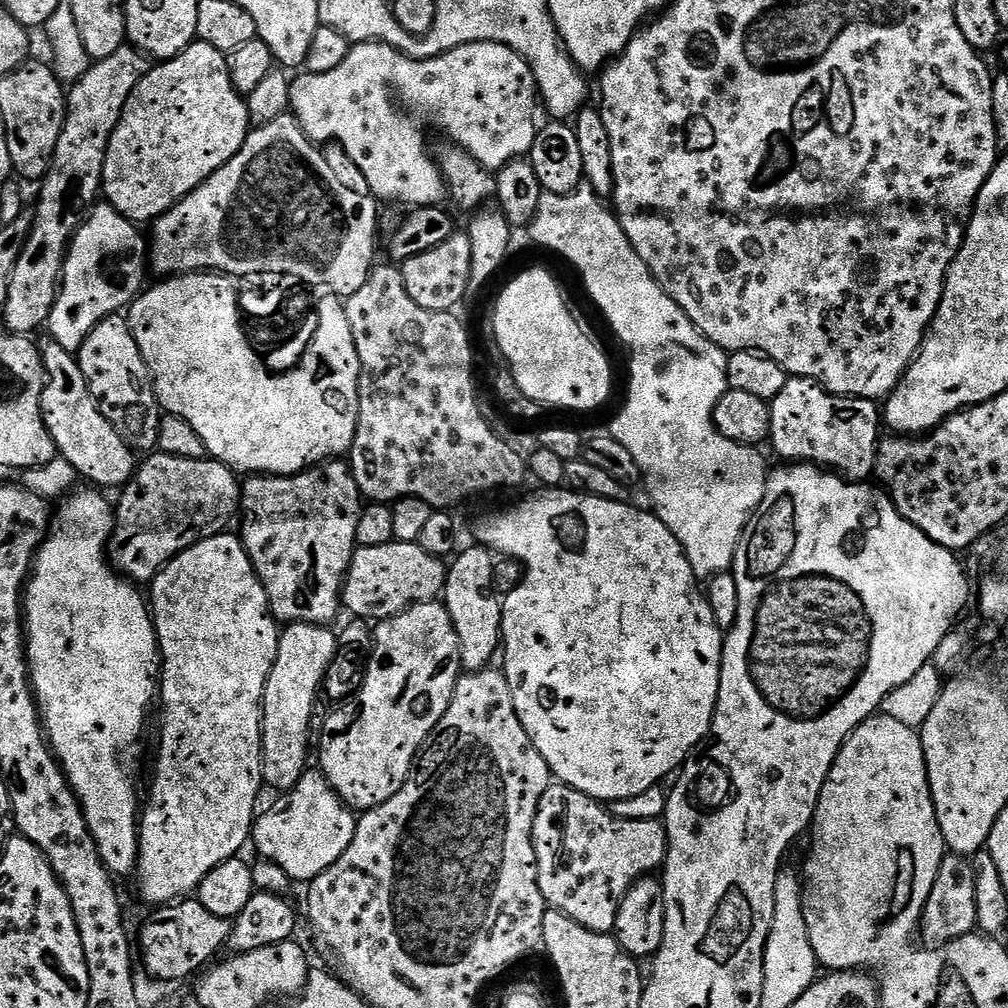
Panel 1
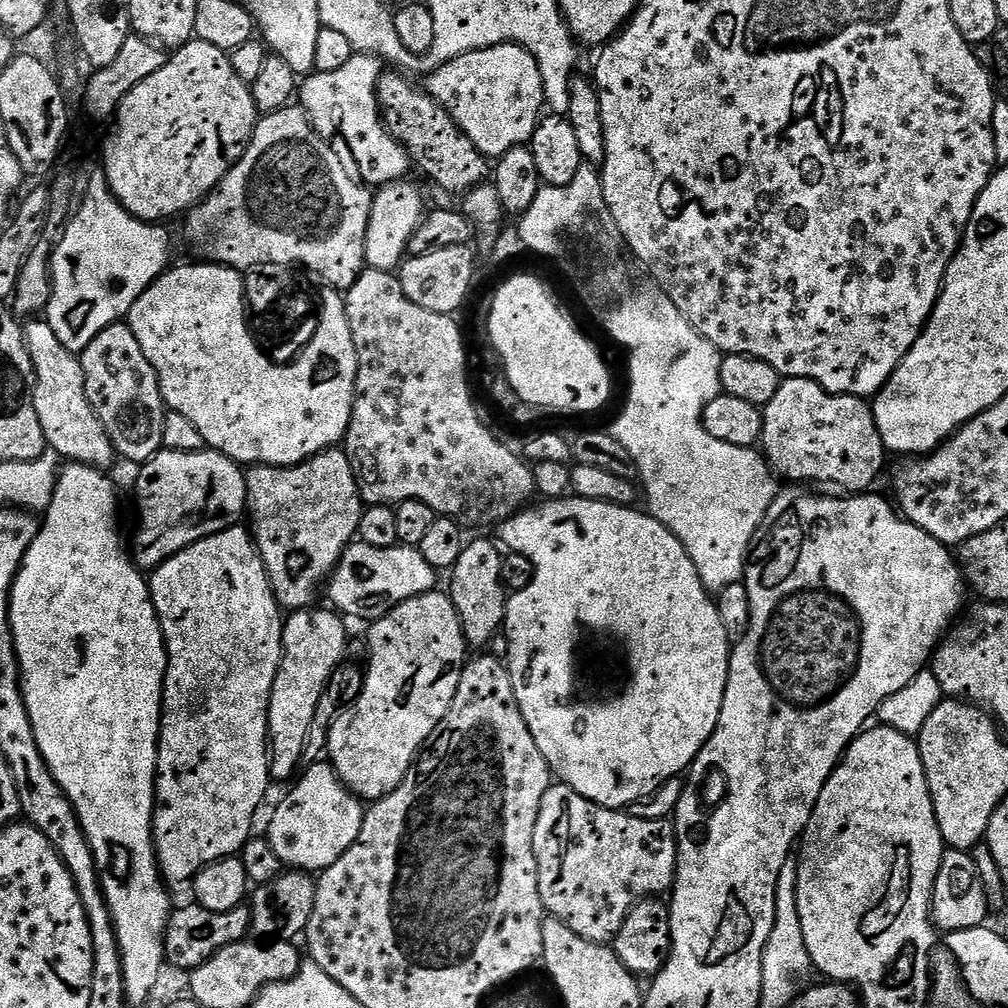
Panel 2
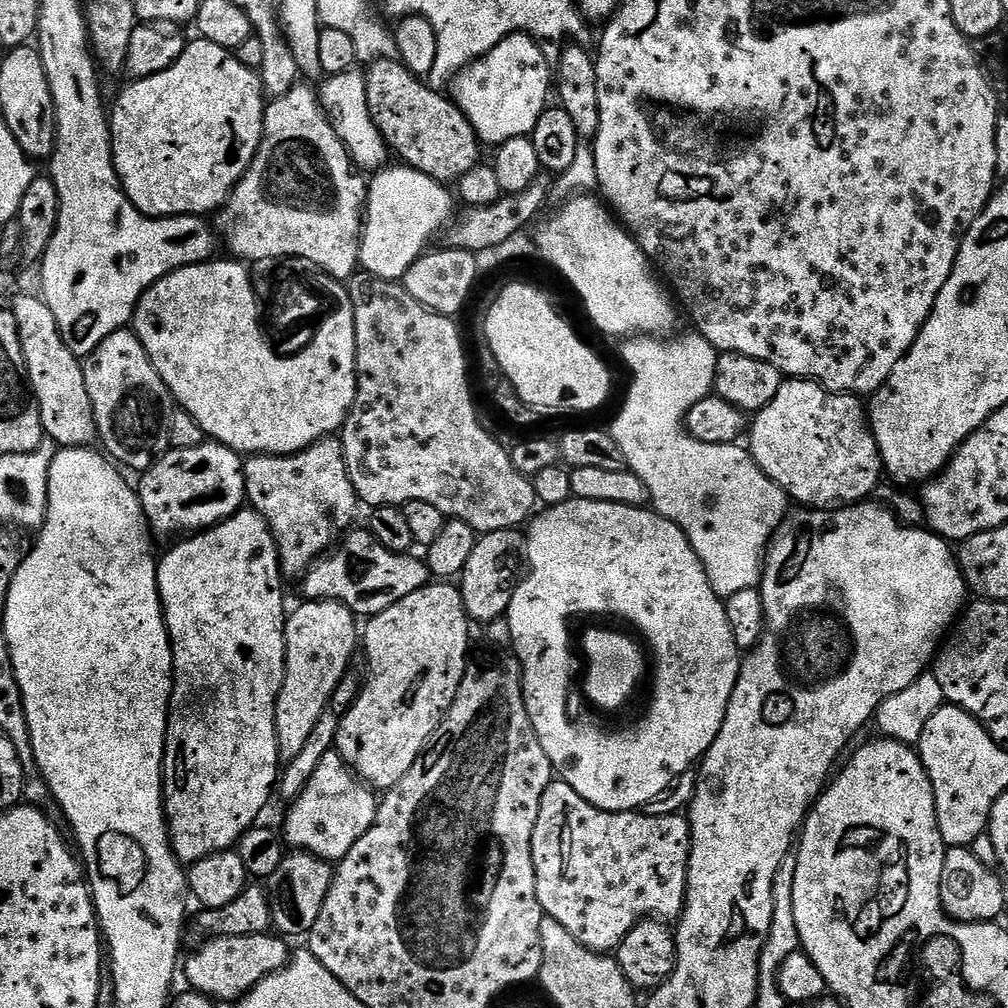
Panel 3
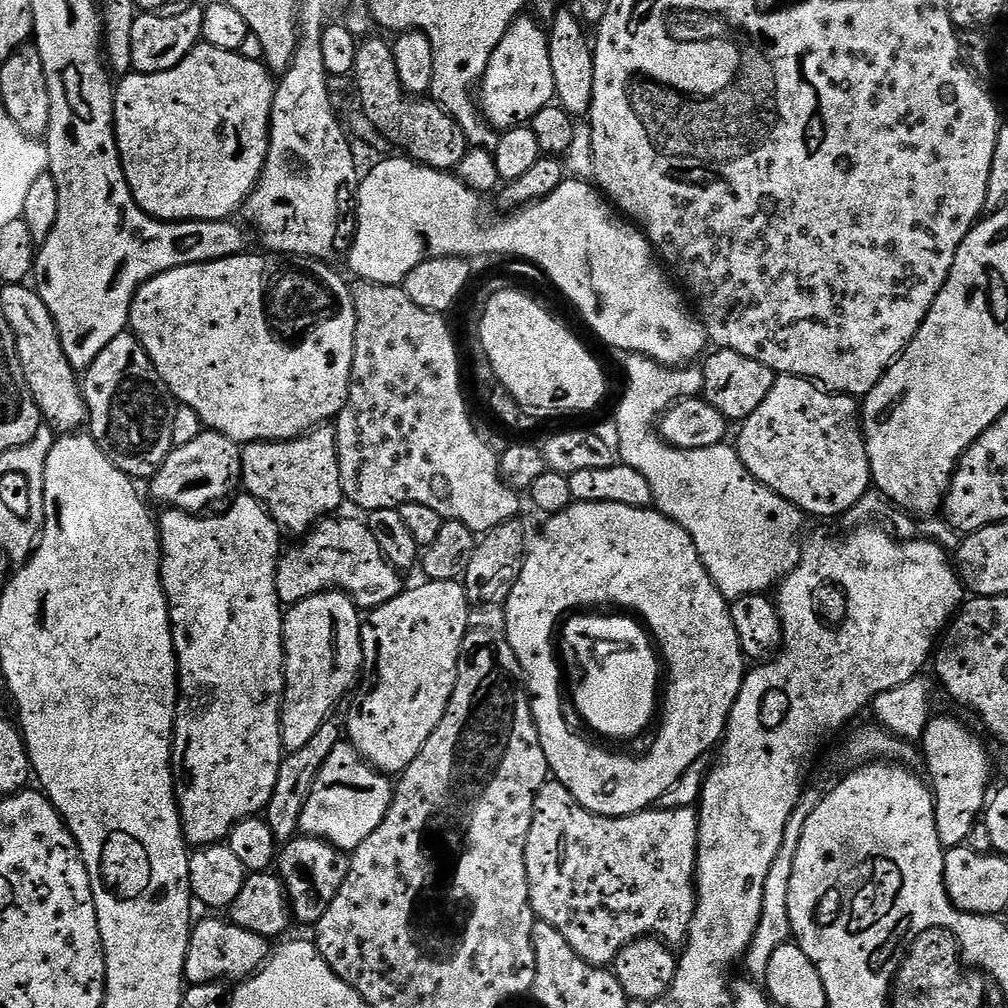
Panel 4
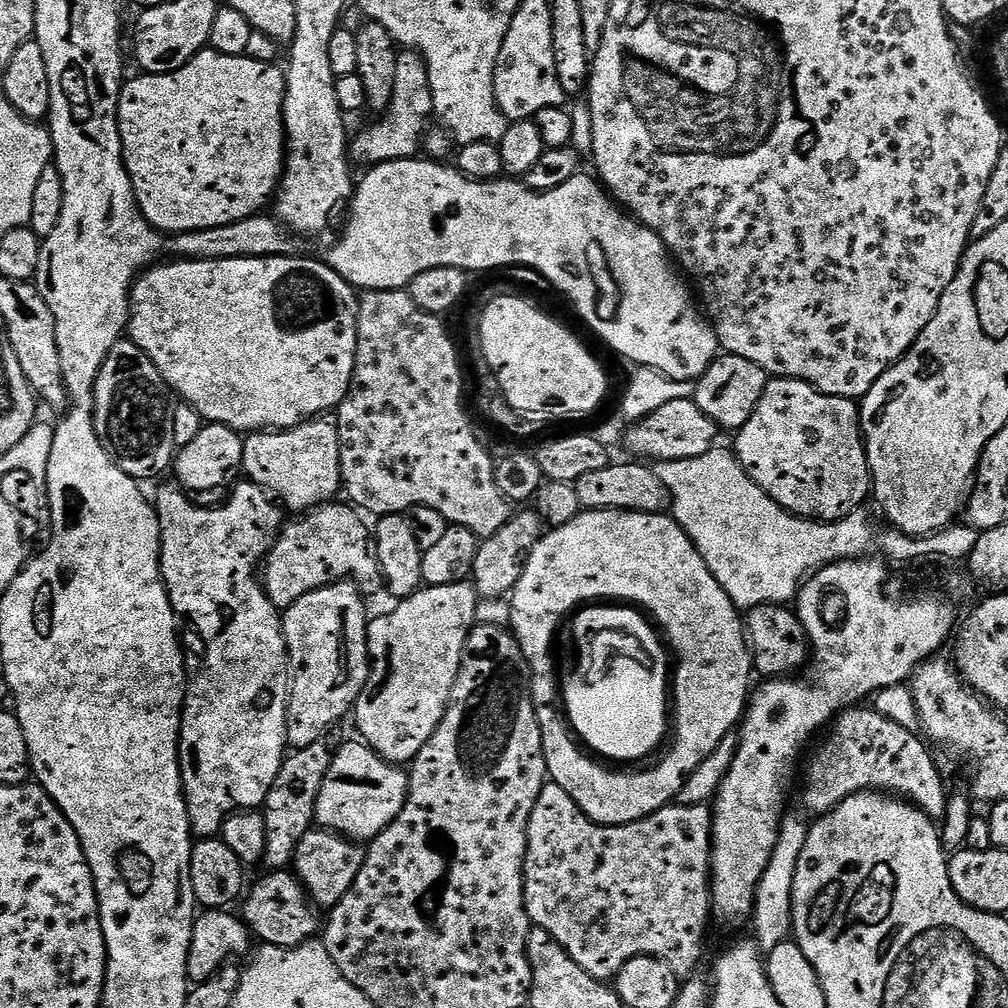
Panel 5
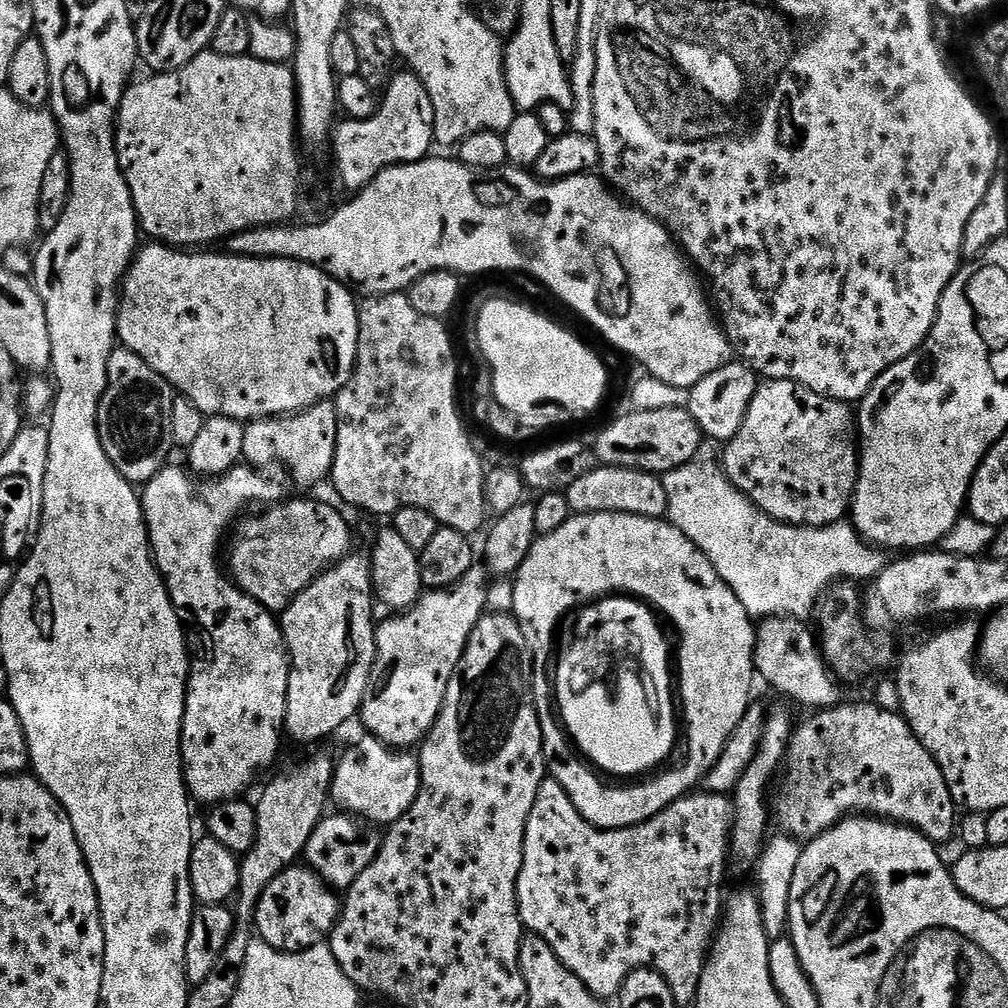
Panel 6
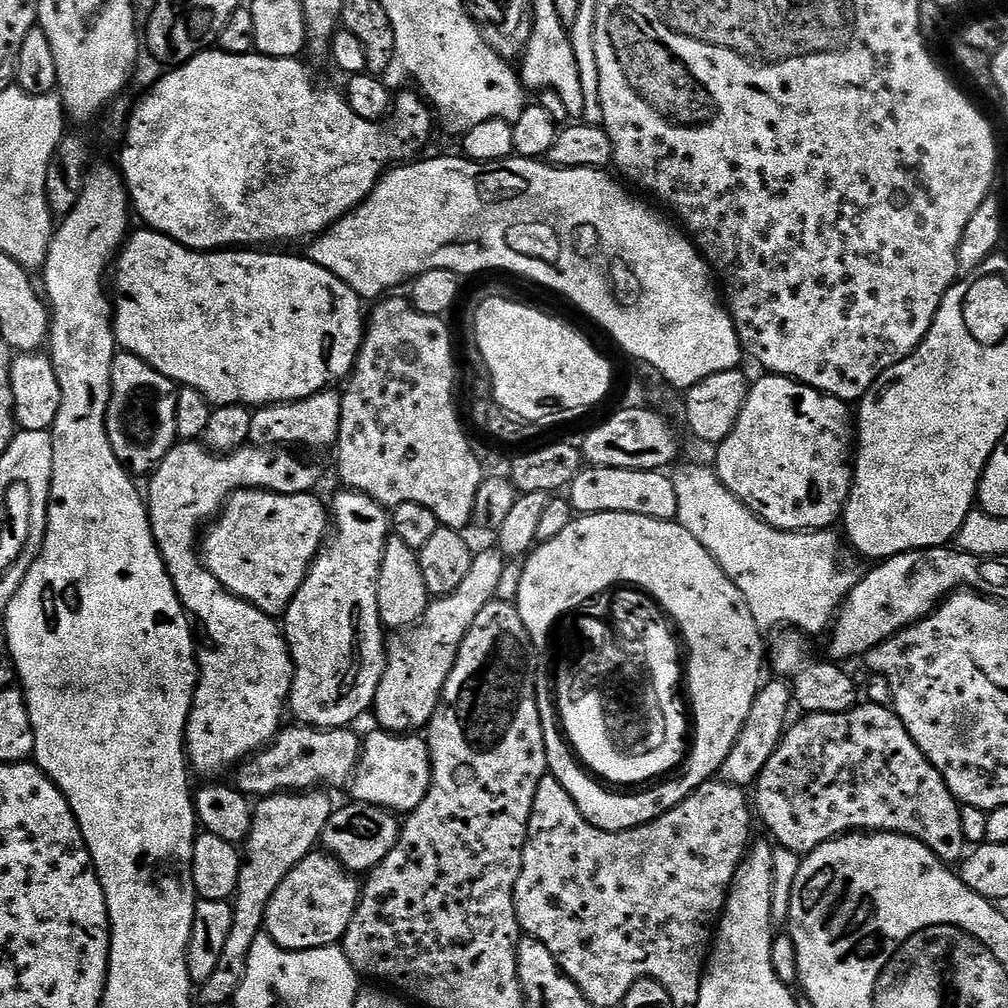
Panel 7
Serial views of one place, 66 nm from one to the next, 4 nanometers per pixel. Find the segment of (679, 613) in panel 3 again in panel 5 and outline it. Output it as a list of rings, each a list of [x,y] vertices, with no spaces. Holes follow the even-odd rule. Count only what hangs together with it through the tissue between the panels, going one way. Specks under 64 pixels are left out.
[[[617,508],[581,510],[573,520],[566,522],[566,526],[558,526],[545,531],[541,535],[539,542],[534,546],[534,550],[524,561],[522,574],[510,593],[510,601],[512,600],[510,631],[520,644],[522,654],[528,663],[532,681],[532,704],[537,711],[545,711],[552,702],[552,664],[548,664],[548,632],[552,632],[552,624],[556,624],[556,616],[560,616],[560,612],[564,612],[564,608],[568,608],[568,604],[576,604],[576,600],[584,600],[584,596],[636,596],[636,600],[644,600],[645,606],[656,611],[658,619],[662,622],[662,627],[668,628],[668,632],[672,632],[672,640],[676,640],[676,648],[680,648],[680,744],[676,744],[676,752],[672,752],[672,756],[668,756],[668,764],[660,764],[660,768],[656,768],[656,772],[648,772],[648,776],[612,776],[612,772],[600,772],[600,768],[596,768],[596,764],[588,764],[588,760],[584,760],[584,756],[580,756],[580,752],[576,752],[576,748],[572,748],[572,744],[568,744],[566,739],[559,736],[553,736],[553,738],[548,736],[544,740],[544,757],[546,758],[551,783],[562,786],[562,790],[566,790],[566,794],[570,794],[570,798],[574,798],[576,805],[594,822],[599,824],[629,824],[635,820],[646,818],[658,809],[673,803],[679,797],[686,778],[690,774],[694,774],[694,770],[698,770],[698,766],[702,766],[702,762],[706,762],[706,758],[710,758],[710,754],[716,749],[718,742],[722,742],[722,738],[726,738],[741,723],[750,699],[750,689],[753,687],[752,651],[749,650],[748,640],[744,637],[741,609],[737,608],[736,603],[730,598],[730,594],[726,594],[726,590],[722,590],[722,586],[718,586],[718,578],[714,578],[714,574],[710,574],[706,562],[702,562],[702,554],[698,554],[698,550],[692,545],[690,537],[676,525],[676,521],[672,519],[671,515],[661,514],[660,512],[623,512]]]

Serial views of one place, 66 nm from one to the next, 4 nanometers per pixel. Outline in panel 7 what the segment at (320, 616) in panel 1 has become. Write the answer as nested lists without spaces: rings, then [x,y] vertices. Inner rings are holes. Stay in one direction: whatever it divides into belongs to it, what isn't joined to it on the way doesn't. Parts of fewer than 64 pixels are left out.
[[[335,387],[322,390],[305,400],[289,404],[268,404],[257,408],[250,418],[247,443],[252,446],[296,446],[305,444],[308,448],[331,449],[340,433],[342,406],[341,393]]]

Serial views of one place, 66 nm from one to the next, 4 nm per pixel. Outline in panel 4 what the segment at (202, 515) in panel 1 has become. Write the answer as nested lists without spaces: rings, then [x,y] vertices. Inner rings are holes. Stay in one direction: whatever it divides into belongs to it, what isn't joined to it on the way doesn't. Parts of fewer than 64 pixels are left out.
[[[212,429],[201,432],[198,438],[190,442],[190,446],[173,448],[166,462],[162,462],[155,476],[151,477],[153,498],[160,504],[168,504],[164,506],[169,509],[193,514],[200,514],[211,509],[208,507],[215,500],[226,499],[227,501],[242,484],[241,451],[241,445],[235,444],[221,432],[215,432]]]

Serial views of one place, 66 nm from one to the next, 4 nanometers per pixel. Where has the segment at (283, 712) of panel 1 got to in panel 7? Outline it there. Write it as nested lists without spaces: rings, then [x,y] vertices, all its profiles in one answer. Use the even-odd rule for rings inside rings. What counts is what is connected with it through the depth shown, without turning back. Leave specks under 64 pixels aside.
[[[340,490],[340,493],[330,500],[330,535],[327,537],[323,548],[316,554],[312,567],[308,569],[308,577],[302,582],[302,586],[296,591],[296,597],[290,602],[288,611],[282,617],[282,635],[288,641],[288,651],[292,654],[292,665],[296,667],[294,682],[292,683],[292,695],[290,697],[290,712],[296,715],[295,723],[310,728],[346,728],[355,725],[355,720],[364,711],[371,709],[376,703],[376,691],[378,682],[384,673],[384,662],[386,659],[386,629],[380,623],[378,614],[378,590],[376,579],[382,566],[382,554],[384,553],[384,541],[390,535],[389,513],[378,503],[371,500],[369,496],[361,492],[351,490]]]

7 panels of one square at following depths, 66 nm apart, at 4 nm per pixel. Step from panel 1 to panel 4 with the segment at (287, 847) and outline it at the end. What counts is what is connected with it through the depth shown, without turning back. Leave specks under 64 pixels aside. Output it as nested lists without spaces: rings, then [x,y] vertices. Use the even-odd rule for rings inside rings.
[[[347,742],[336,744],[329,750],[328,757],[322,760],[318,778],[314,778],[314,790],[302,808],[300,832],[330,842],[340,851],[351,854],[366,842],[366,838],[370,838],[370,834],[374,834],[374,830],[378,830],[378,826],[382,826],[382,818],[386,818],[392,805],[393,791],[393,781],[385,773],[376,771],[355,746]]]

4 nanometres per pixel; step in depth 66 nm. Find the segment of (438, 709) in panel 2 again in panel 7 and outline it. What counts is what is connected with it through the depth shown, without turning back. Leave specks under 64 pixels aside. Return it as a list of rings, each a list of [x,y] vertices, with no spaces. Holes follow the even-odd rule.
[[[495,547],[488,548],[485,552],[477,551],[472,557],[470,574],[466,574],[466,579],[454,590],[454,594],[449,596],[437,596],[424,611],[424,618],[419,624],[401,631],[399,634],[387,641],[386,659],[384,662],[384,673],[378,682],[376,691],[376,703],[374,713],[381,729],[385,732],[395,732],[397,734],[412,734],[417,730],[427,729],[432,716],[436,712],[436,707],[440,705],[440,695],[444,689],[446,678],[450,678],[450,670],[456,661],[458,650],[466,638],[468,628],[474,626],[474,618],[482,614],[482,606],[486,606],[491,600],[497,599],[500,583],[504,580],[504,563],[506,557],[503,552]]]

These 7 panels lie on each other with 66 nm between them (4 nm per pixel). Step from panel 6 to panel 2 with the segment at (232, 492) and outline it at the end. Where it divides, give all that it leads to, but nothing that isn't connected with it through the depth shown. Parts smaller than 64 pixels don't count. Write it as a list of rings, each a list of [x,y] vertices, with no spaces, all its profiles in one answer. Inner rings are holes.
[[[233,526],[222,530],[218,534],[214,534],[210,538],[202,538],[198,542],[194,542],[186,550],[182,550],[178,554],[174,554],[165,560],[159,568],[155,569],[150,576],[150,587],[152,589],[152,601],[154,602],[154,610],[160,619],[162,626],[162,634],[164,635],[164,645],[168,651],[168,665],[166,666],[166,678],[164,679],[164,697],[162,698],[162,714],[160,715],[160,749],[158,750],[158,762],[156,763],[156,809],[152,815],[152,841],[156,843],[156,861],[160,864],[160,873],[163,879],[169,885],[184,884],[195,880],[197,874],[206,866],[210,866],[219,860],[226,860],[235,857],[244,845],[248,843],[252,832],[252,819],[256,816],[256,811],[260,808],[260,803],[264,800],[264,795],[268,792],[268,784],[270,785],[270,777],[272,775],[272,766],[270,763],[270,741],[268,738],[268,711],[270,710],[270,694],[274,690],[274,678],[280,669],[280,663],[284,657],[284,622],[285,617],[282,615],[282,609],[276,595],[272,593],[272,583],[266,574],[266,566],[260,557],[260,551],[256,548],[256,542],[252,538],[252,533],[247,527]]]

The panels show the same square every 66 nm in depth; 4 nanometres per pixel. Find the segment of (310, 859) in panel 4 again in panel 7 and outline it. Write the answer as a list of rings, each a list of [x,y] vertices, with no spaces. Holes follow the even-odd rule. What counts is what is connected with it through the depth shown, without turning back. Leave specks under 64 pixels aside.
[[[348,802],[345,808],[337,807],[326,822],[326,830],[322,830],[320,844],[327,855],[332,856],[353,874],[367,874],[394,850],[400,837],[401,821],[397,813],[386,808]]]

